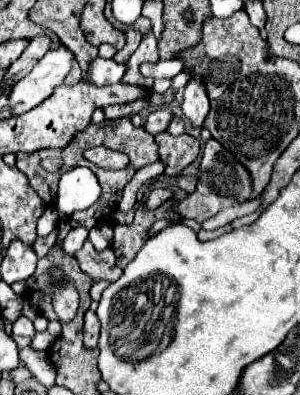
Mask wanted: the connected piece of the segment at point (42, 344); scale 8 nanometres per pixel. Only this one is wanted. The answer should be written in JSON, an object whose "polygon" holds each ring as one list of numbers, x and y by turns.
{"polygon":[[43,331,43,333,35,333,31,347,37,349,37,351,47,351,54,341,54,337,51,337,47,331]]}

